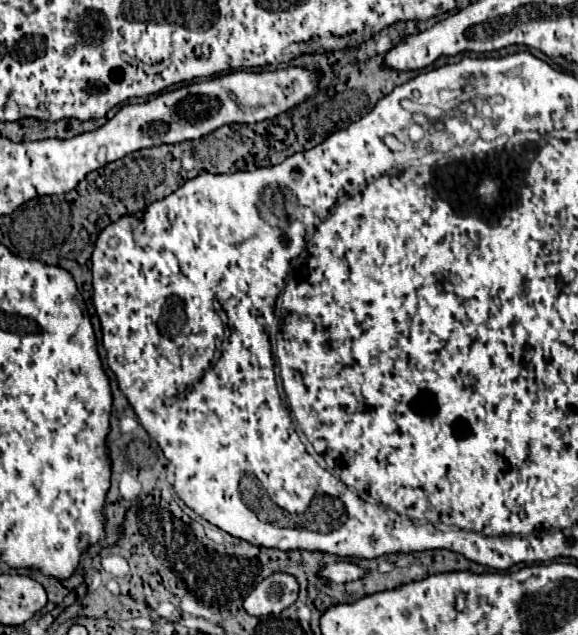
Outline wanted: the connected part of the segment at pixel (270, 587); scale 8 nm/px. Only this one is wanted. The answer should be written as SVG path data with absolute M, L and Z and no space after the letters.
M274 573L264 579L244 601L244 609L254 615L280 615L286 607L296 603L300 585L294 575Z

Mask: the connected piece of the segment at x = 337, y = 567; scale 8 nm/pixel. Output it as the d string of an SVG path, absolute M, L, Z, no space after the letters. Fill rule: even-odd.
M338 561L334 565L326 565L320 573L322 577L334 581L334 583L348 583L348 581L356 581L364 577L364 569L356 563L348 563L348 561Z

